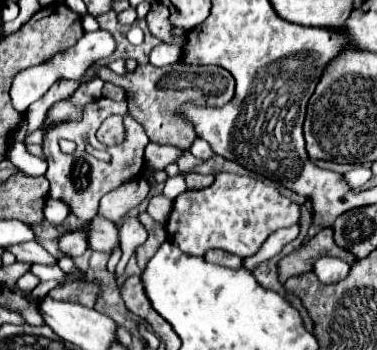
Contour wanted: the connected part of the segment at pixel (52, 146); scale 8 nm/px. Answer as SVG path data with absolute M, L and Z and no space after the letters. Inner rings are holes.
M98 99L98 101L92 101L90 105L86 105L82 109L82 121L62 121L58 125L50 125L46 123L46 137L42 141L42 151L44 151L44 157L48 161L48 171L46 171L46 179L50 181L50 197L52 199L64 199L70 207L72 207L72 213L78 215L84 223L88 223L94 215L96 215L96 209L98 209L98 201L104 193L120 187L122 183L130 181L130 179L136 179L140 177L142 173L142 167L144 167L144 147L148 145L148 137L142 129L142 125L132 119L128 115L128 105L126 101L112 101L112 99ZM110 115L122 115L124 117L124 129L126 129L126 137L122 143L118 145L112 145L112 147L106 147L104 143L100 143L96 139L96 131L98 127L102 125L102 121ZM66 139L66 141L72 141L76 145L76 149L72 153L62 153L60 151L60 141Z

